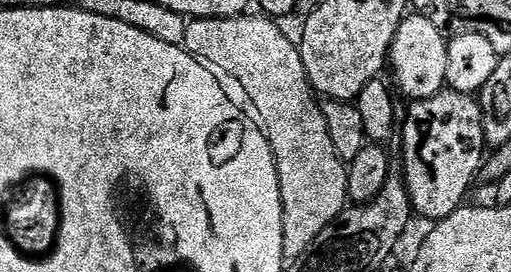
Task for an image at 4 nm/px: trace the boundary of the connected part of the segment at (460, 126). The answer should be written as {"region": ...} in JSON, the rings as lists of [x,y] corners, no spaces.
{"region":[[[442,90],[426,100],[414,100],[408,107],[409,113],[404,113],[399,128],[405,189],[409,191],[414,213],[436,222],[466,203],[465,195],[473,179],[478,179],[487,155],[481,105],[476,95]]]}

